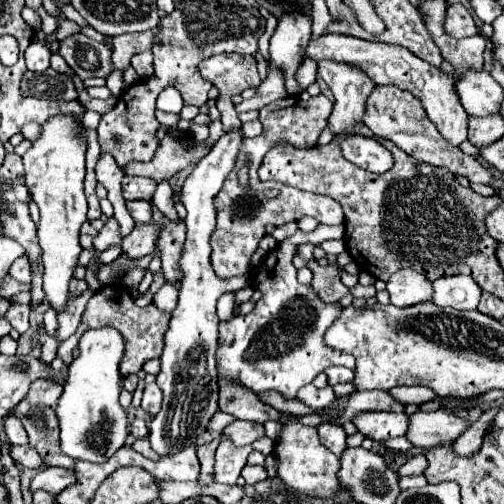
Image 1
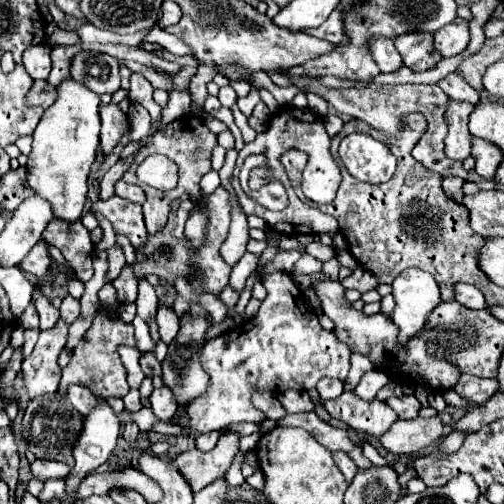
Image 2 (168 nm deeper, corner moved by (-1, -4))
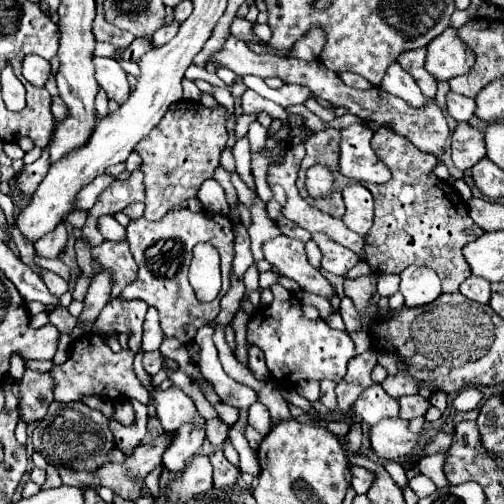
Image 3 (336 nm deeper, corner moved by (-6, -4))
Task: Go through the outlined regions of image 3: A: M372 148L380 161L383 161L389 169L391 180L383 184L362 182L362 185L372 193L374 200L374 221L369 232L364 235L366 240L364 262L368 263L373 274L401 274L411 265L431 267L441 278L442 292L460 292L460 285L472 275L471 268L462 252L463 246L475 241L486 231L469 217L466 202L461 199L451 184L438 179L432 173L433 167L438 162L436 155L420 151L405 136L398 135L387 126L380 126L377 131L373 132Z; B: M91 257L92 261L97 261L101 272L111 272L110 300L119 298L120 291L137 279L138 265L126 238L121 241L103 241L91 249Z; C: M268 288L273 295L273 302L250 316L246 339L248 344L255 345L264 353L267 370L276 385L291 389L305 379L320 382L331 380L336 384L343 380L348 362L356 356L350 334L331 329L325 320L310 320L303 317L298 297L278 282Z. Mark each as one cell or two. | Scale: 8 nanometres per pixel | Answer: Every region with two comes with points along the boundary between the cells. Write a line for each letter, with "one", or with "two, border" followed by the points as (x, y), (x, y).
A: one
B: one
C: one

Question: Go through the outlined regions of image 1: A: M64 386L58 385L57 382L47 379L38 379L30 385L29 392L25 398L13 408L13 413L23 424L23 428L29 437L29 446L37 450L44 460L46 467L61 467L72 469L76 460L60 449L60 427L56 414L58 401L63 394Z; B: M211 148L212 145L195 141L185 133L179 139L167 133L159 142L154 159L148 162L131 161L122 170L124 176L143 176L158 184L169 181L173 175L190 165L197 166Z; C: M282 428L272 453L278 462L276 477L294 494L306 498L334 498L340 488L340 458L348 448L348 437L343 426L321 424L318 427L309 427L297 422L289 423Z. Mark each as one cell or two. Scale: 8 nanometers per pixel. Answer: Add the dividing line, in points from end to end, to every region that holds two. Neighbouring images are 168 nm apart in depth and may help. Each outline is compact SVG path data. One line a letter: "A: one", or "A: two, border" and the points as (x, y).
A: one
B: one
C: two, border (316, 427), (320, 442), (339, 458)

